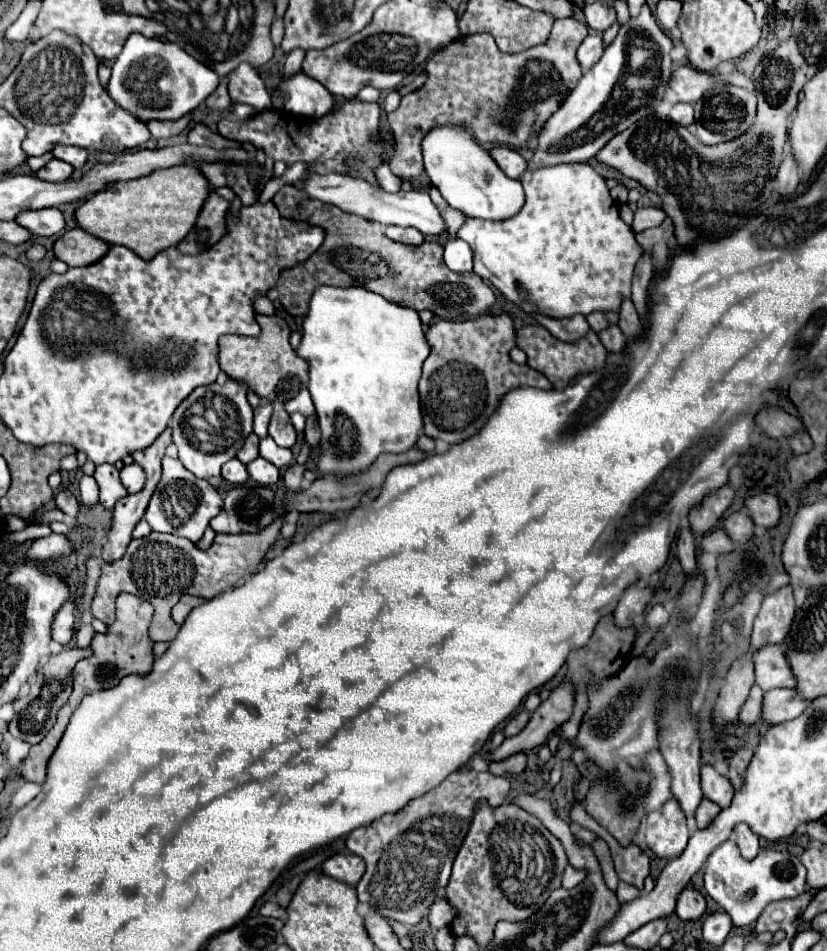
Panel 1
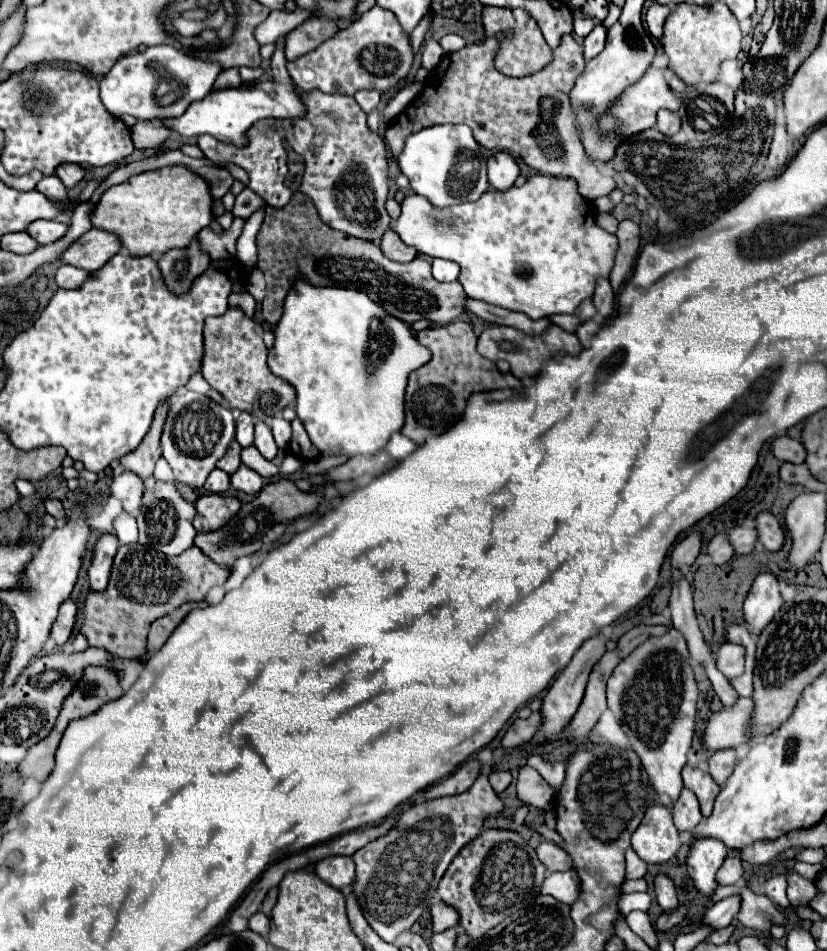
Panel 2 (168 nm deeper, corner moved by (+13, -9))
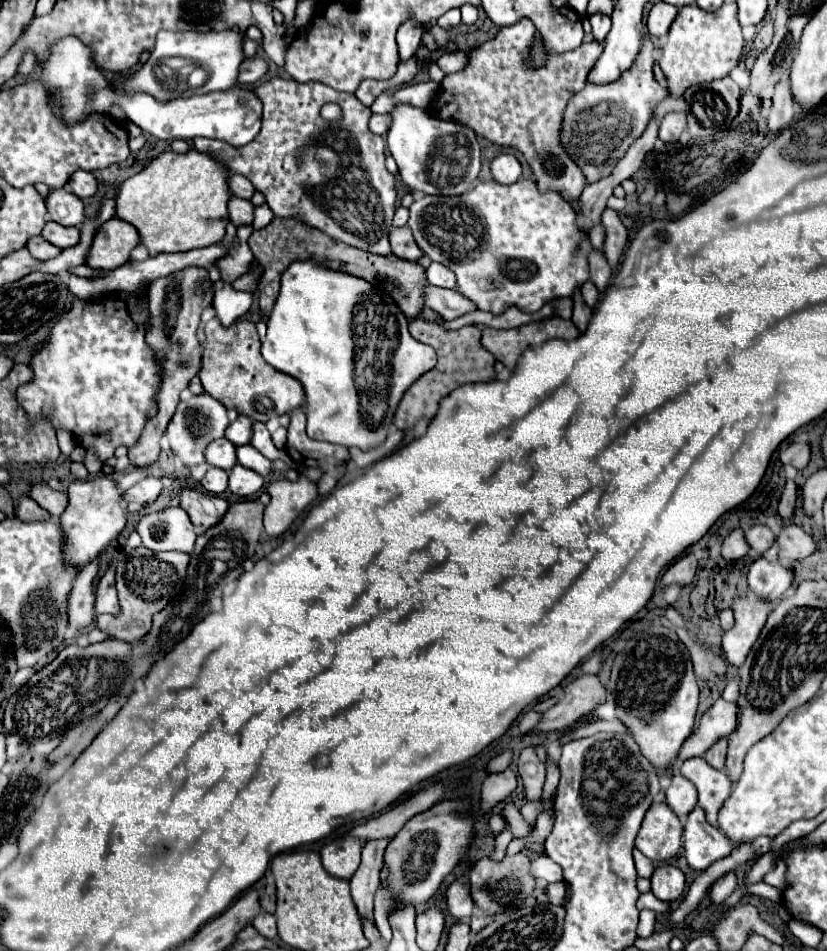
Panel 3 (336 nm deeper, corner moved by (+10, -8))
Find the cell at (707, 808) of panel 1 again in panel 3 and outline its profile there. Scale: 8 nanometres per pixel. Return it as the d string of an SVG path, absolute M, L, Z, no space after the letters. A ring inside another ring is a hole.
M678 771L674 773L670 787L666 789L666 803L680 819L684 819L696 807L696 787Z

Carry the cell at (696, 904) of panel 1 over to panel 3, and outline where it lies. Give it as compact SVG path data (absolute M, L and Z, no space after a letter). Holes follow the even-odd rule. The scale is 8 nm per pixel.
M674 865L658 867L650 877L650 881L652 881L652 893L660 901L676 901L684 893L686 885L684 873Z

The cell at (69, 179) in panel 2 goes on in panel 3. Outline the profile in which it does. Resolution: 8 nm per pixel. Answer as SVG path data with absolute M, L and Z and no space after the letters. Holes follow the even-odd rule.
M76 171L72 173L70 181L68 181L68 189L78 195L80 199L88 199L88 197L94 197L96 191L98 191L98 181L92 173L88 171Z

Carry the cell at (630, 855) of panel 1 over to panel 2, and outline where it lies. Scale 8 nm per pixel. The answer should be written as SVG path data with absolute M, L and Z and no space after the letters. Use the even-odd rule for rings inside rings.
M629 848L625 856L627 856L627 872L625 872L625 878L627 878L627 880L643 878L643 876L645 876L645 870L647 870L647 864L635 854L633 848Z

